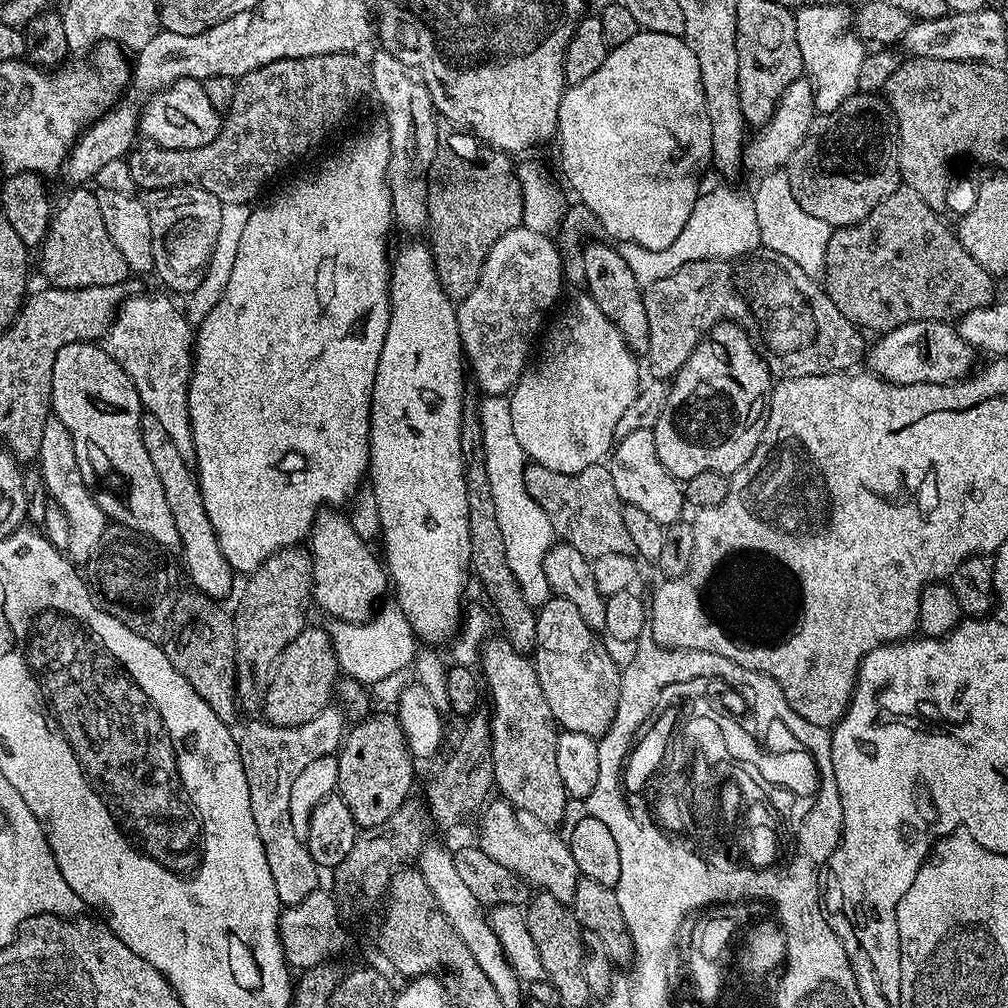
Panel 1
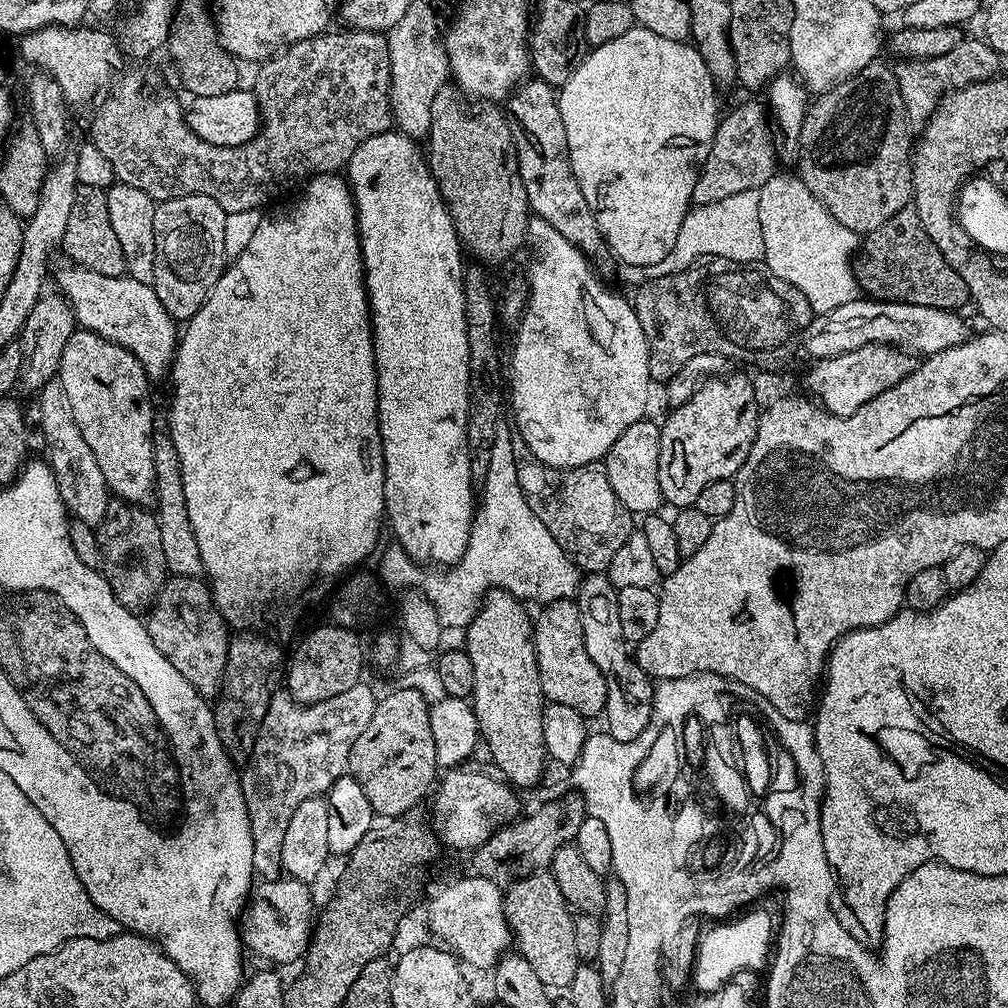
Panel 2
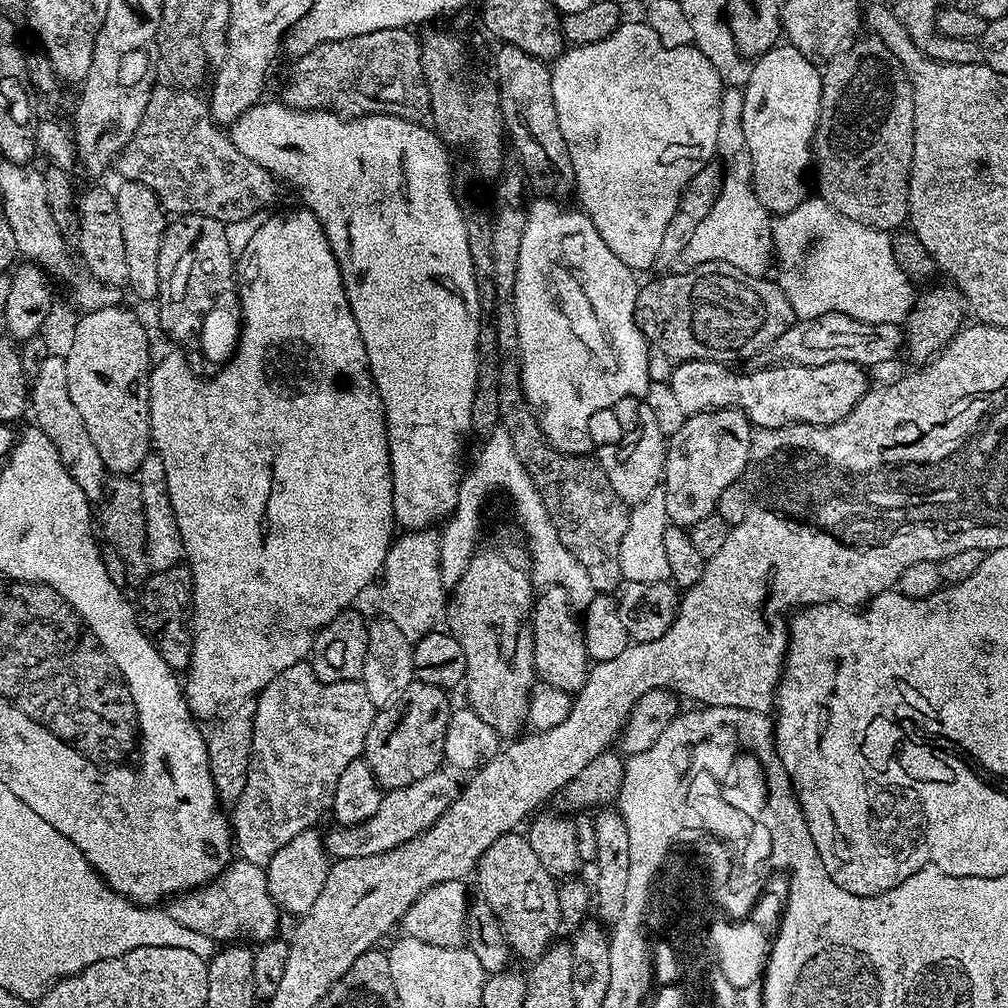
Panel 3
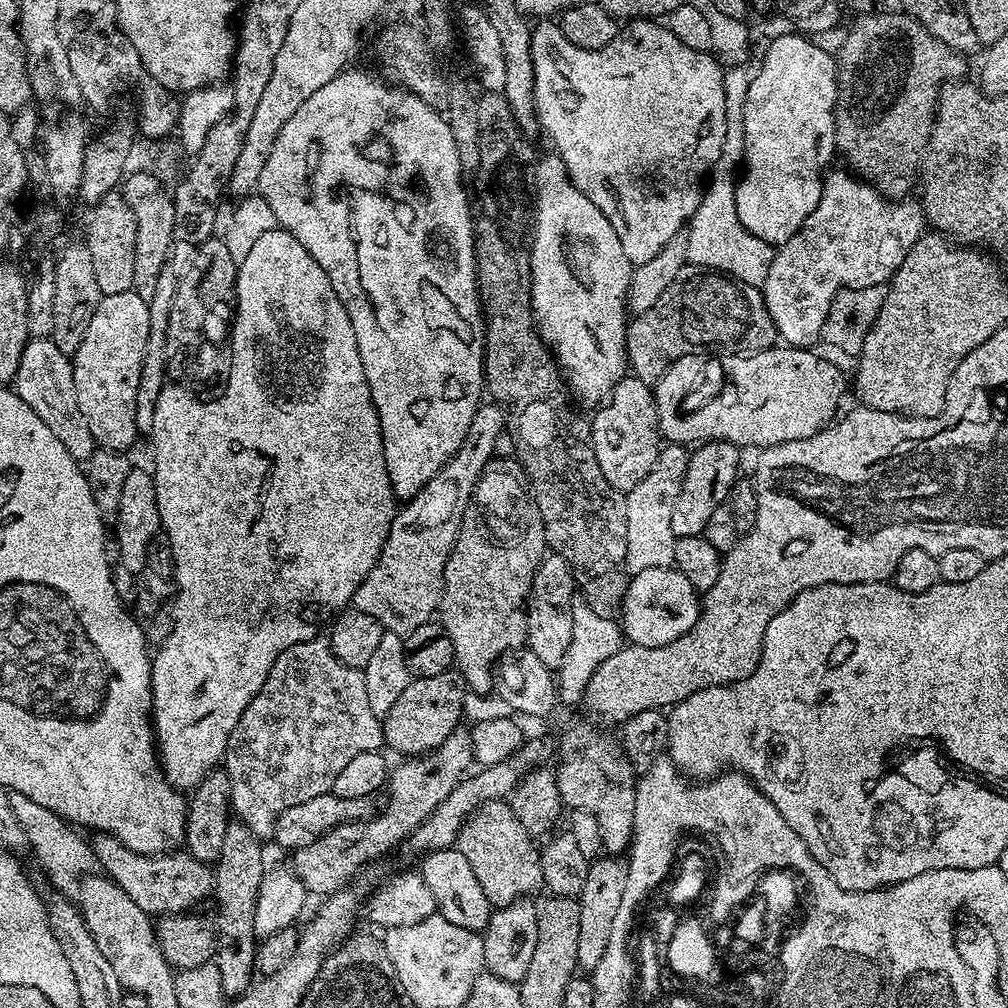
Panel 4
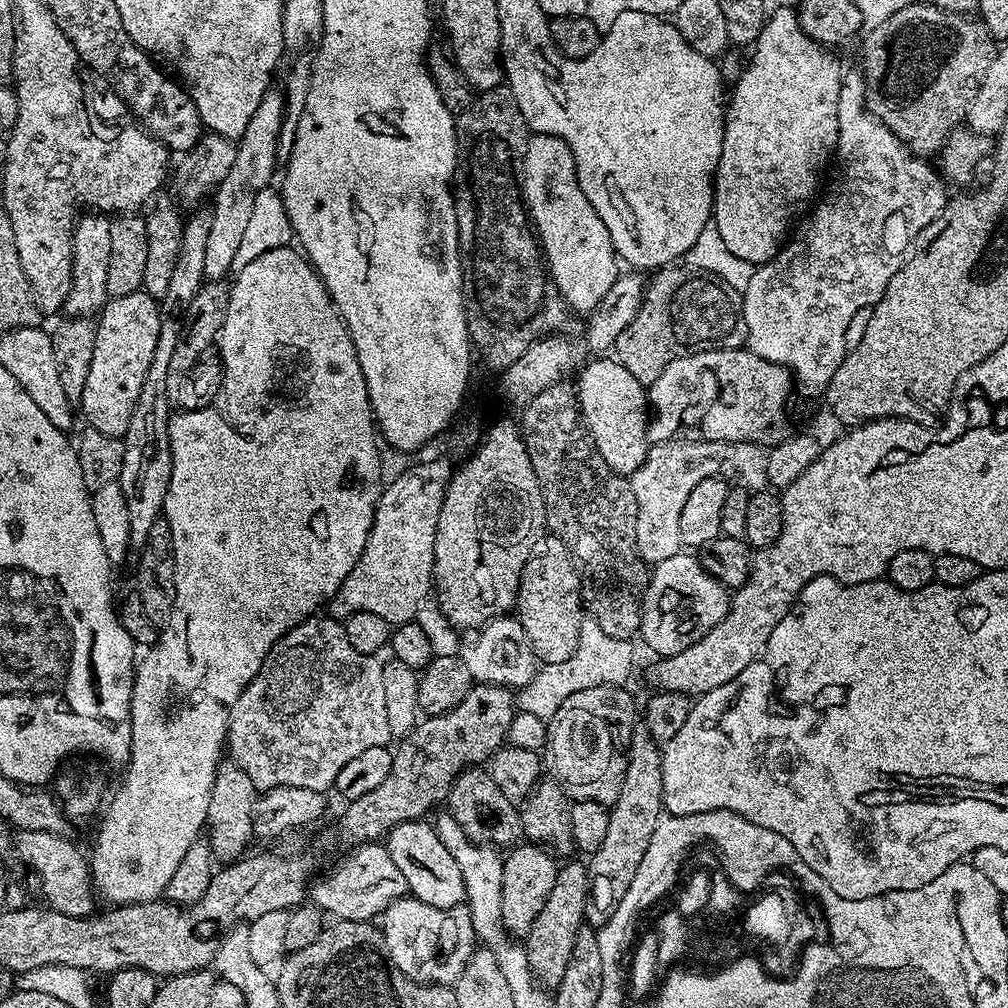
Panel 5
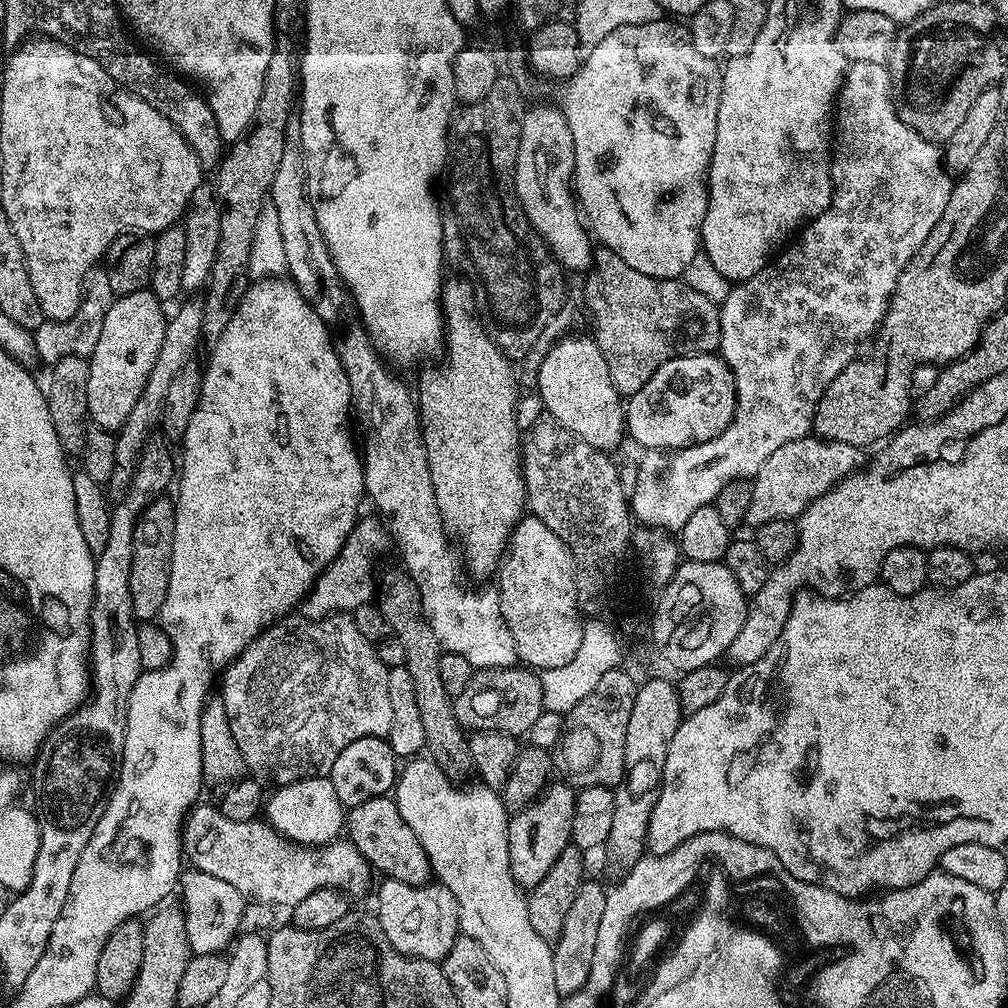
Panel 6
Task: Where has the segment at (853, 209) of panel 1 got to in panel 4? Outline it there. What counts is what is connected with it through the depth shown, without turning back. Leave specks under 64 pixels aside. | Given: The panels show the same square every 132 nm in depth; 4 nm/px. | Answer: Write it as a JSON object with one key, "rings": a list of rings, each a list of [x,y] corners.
{"rings":[[[902,10],[896,12],[880,12],[875,14],[864,14],[859,17],[860,20],[848,32],[848,37],[840,44],[840,52],[836,56],[836,113],[834,114],[834,130],[836,131],[836,152],[844,155],[843,163],[855,175],[872,187],[879,190],[881,196],[890,200],[902,200],[909,195],[908,192],[913,191],[914,185],[918,180],[920,171],[920,161],[924,159],[924,150],[928,147],[928,139],[932,133],[932,121],[936,117],[936,98],[940,94],[941,84],[963,77],[965,57],[959,52],[950,50],[950,46],[946,46],[944,42],[938,42],[938,38],[934,38],[934,34],[930,34],[928,30],[919,22],[908,16]]]}

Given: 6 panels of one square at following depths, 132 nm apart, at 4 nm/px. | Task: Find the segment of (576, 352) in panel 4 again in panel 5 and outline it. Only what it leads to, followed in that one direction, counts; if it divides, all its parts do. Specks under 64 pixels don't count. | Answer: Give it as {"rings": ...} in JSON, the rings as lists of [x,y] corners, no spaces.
{"rings":[[[535,133],[522,149],[518,183],[542,255],[550,265],[552,281],[565,305],[581,314],[592,312],[594,306],[606,298],[606,290],[614,286],[618,275],[618,257],[610,242],[610,230],[606,230],[594,206],[586,202],[582,186],[578,186],[574,154],[570,146],[557,136]]]}

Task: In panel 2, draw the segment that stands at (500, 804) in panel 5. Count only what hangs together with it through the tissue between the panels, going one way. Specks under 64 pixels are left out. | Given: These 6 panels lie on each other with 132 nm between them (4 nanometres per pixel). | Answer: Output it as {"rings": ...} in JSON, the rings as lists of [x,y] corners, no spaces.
{"rings":[[[541,870],[507,885],[503,893],[504,917],[512,933],[515,951],[530,962],[534,974],[549,990],[567,990],[582,961],[574,950],[574,912],[562,898],[551,871]]]}

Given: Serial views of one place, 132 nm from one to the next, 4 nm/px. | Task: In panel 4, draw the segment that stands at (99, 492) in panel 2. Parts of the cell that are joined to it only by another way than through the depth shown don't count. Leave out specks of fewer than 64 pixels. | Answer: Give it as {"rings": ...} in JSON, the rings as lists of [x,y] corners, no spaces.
{"rings":[[[29,339],[28,345],[22,350],[22,362],[18,362],[18,374],[14,381],[14,391],[50,426],[54,438],[66,446],[70,458],[86,462],[97,450],[94,434],[90,434],[90,426],[86,418],[82,418],[82,410],[78,410],[78,394],[74,390],[74,370],[72,361],[58,346],[54,346],[52,339]]]}

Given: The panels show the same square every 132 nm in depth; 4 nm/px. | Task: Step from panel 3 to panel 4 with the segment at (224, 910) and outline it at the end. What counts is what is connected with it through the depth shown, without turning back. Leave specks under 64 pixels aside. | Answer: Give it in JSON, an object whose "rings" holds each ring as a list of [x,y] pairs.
{"rings":[[[96,834],[90,840],[92,849],[96,851],[99,867],[130,898],[142,906],[142,910],[153,918],[179,916],[182,912],[199,909],[204,899],[214,892],[214,872],[203,860],[196,860],[187,851],[180,850],[175,854],[162,856],[140,856],[122,846],[118,838],[107,834]]]}

